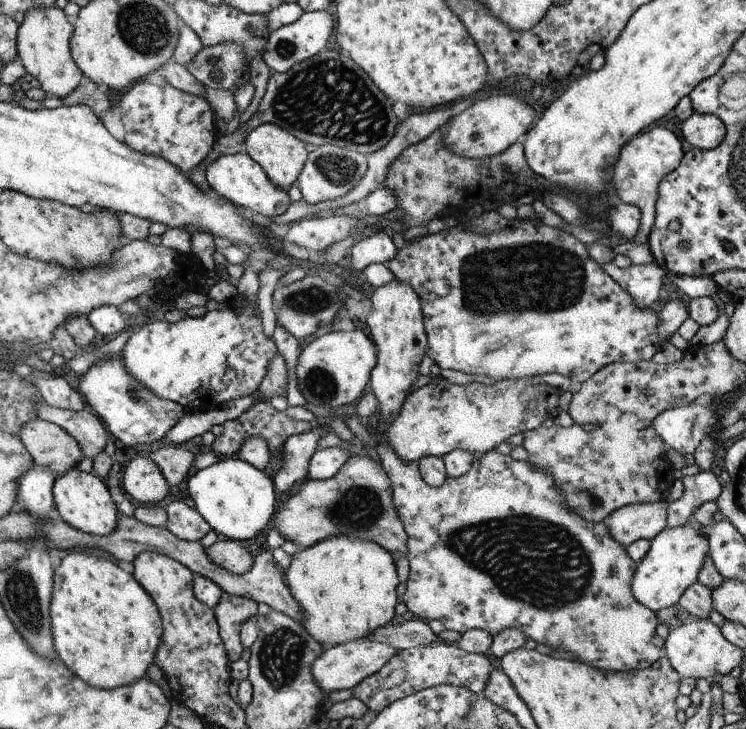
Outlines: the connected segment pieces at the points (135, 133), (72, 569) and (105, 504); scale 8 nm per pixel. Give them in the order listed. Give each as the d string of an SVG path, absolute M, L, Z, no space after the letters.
M146 81L137 82L122 96L118 108L124 126L122 142L134 150L168 159L187 175L208 156L219 139L215 114L206 99L178 90L169 83L159 86Z
M78 551L64 556L56 570L51 612L56 652L78 678L92 686L130 686L142 680L140 676L157 660L165 633L162 614L136 579L108 558Z
M79 469L68 470L56 477L58 480L54 486L55 510L64 522L93 535L112 534L116 530L116 525L119 524L118 508L103 479L94 472L87 473Z

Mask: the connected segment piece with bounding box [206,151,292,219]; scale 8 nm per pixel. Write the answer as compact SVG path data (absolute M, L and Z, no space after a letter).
M244 151L235 155L224 155L216 162L208 164L206 166L206 180L209 186L228 202L232 202L237 207L250 208L253 212L272 219L284 214L292 203L288 192L278 190L272 184L272 180L268 178L268 174L264 172L264 168Z

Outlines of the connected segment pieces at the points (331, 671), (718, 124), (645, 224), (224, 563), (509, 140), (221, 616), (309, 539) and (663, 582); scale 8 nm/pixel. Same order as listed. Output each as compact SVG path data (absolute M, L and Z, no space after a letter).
M366 638L341 643L324 650L324 654L320 654L320 658L317 658L316 662L312 664L312 676L326 695L333 690L352 689L365 678L380 672L380 668L384 668L384 664L388 664L390 658L396 656L396 652L398 648L392 644L371 641Z
M692 114L682 123L684 139L702 152L715 149L726 136L726 127L720 118L709 114Z
M654 125L654 128L644 130L639 135L632 137L628 146L622 148L618 162L612 168L611 180L620 200L623 203L637 206L641 210L642 218L638 232L645 236L641 241L646 241L646 236L655 223L660 180L670 174L672 170L676 170L677 166L680 166L684 155L682 142L674 135L674 132L664 126Z
M219 540L210 547L205 548L206 556L216 566L228 570L230 574L240 576L246 574L254 564L255 557L252 556L244 546L240 546L237 540Z
M494 94L484 100L477 100L457 116L453 115L442 128L442 140L446 150L454 152L456 156L488 158L504 152L516 141L521 141L534 118L536 118L534 108L518 100L516 96Z
M222 592L220 602L212 608L230 663L242 656L244 646L240 642L240 631L244 622L257 616L257 604L252 598Z
M367 455L351 456L332 478L305 481L296 494L290 494L290 498L286 502L279 504L271 527L279 530L280 536L285 541L292 540L302 549L314 546L316 542L322 542L324 538L344 534L344 536L360 538L360 540L374 542L374 544L382 546L384 550L388 550L394 556L395 560L398 555L407 554L407 534L403 522L398 516L398 510L394 506L391 480L382 468L380 461L374 462Z
M695 519L682 526L661 530L650 542L646 556L638 563L632 577L633 594L640 604L648 606L655 613L679 604L680 597L689 586L698 582L699 572L708 558L709 542L707 534L700 532Z

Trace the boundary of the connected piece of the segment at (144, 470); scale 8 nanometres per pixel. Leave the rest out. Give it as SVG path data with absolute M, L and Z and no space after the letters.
M139 456L125 467L120 487L126 497L140 504L158 504L168 496L166 476L149 457Z

